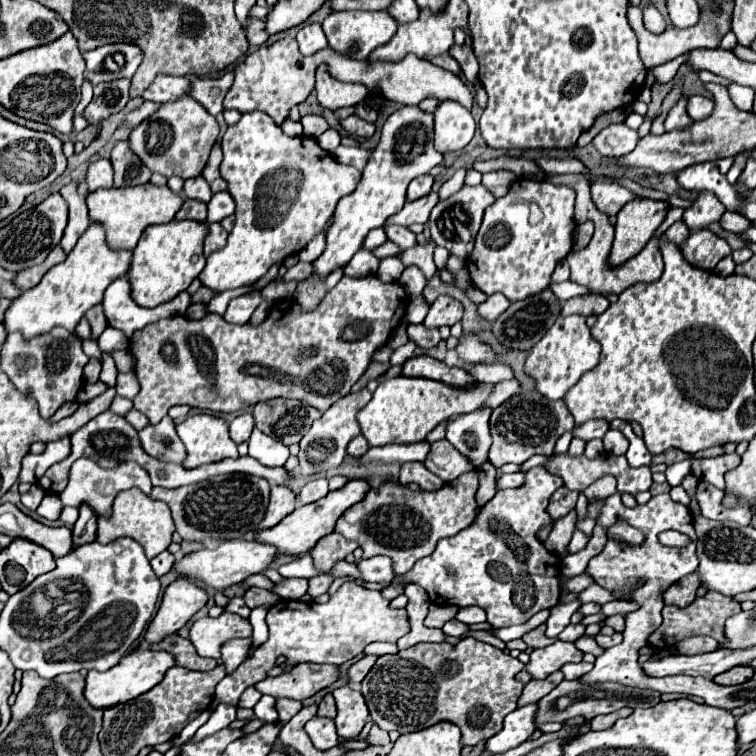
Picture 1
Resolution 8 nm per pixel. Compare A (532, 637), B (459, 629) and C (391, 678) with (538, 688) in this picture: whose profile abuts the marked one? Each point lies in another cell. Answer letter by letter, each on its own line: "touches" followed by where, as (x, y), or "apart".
A: apart
B: apart
C: touches (520, 695)

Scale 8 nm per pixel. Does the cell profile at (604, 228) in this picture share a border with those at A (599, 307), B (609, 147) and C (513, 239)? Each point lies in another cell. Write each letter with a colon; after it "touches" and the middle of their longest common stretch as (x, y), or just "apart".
A: touches (598, 293)
B: apart
C: touches (574, 193)

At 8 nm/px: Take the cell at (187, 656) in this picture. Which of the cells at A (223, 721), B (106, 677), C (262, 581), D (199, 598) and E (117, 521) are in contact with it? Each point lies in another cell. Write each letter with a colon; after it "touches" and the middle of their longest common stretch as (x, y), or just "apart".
A: apart
B: touches (164, 651)
C: apart
D: touches (163, 640)
E: apart

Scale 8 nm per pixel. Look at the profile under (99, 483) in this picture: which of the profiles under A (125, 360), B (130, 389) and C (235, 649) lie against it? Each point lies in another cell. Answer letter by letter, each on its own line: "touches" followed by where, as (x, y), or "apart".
A: apart
B: apart
C: apart

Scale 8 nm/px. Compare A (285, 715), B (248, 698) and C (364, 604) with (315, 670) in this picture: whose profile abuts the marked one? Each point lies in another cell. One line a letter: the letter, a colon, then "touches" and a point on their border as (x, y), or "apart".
A: touches (289, 698)
B: touches (258, 690)
C: touches (315, 662)

